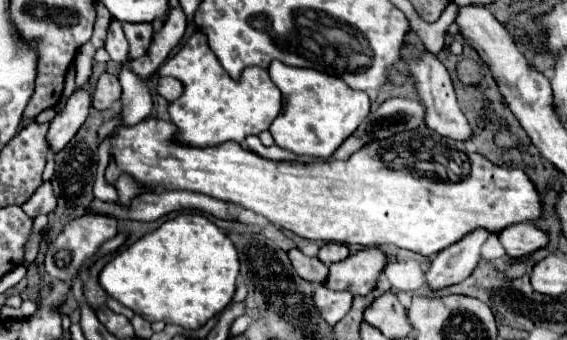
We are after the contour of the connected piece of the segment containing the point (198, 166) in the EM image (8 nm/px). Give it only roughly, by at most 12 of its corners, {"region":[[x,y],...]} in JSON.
{"region":[[146,118],[106,180],[308,240],[432,256],[542,216],[522,170],[428,126],[346,162],[190,148]]}

